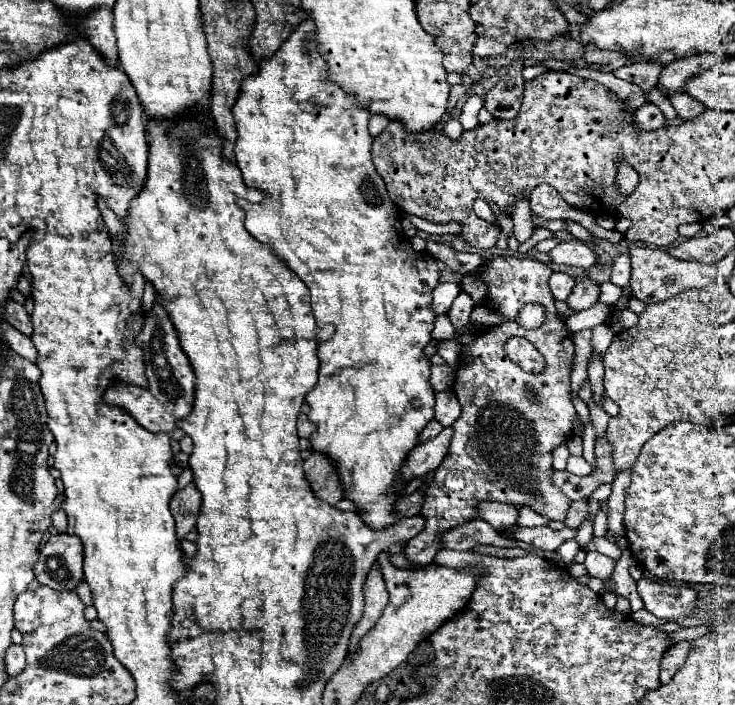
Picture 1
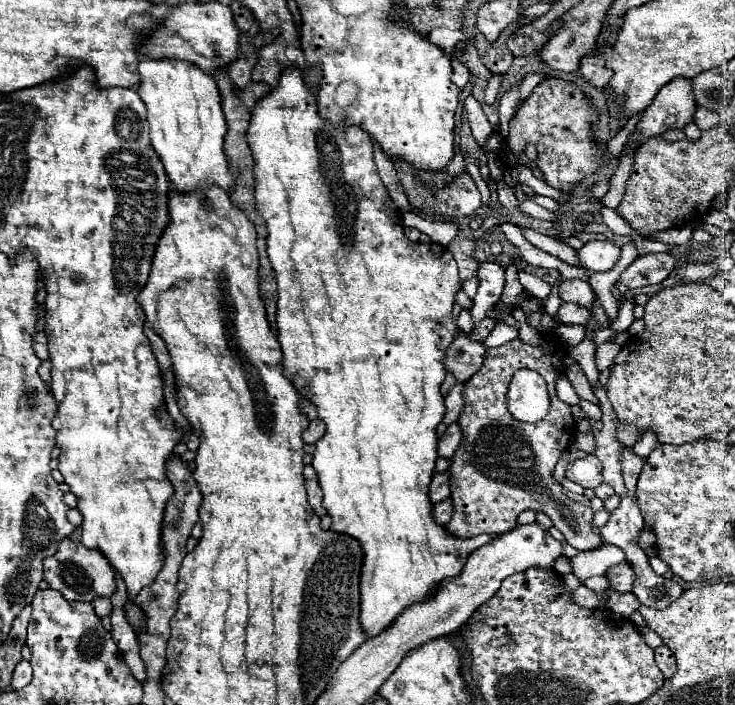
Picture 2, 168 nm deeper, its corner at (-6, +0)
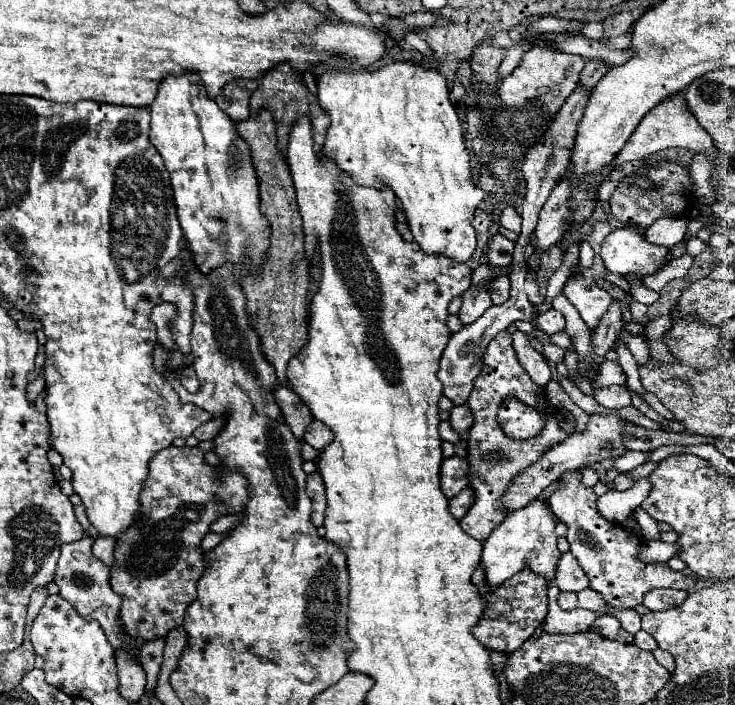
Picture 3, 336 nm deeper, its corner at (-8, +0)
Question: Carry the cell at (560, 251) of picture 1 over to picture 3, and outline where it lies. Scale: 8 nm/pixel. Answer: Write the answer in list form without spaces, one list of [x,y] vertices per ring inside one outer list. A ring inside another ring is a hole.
[[[637,227],[611,231],[601,245],[601,259],[607,271],[637,273],[641,277],[661,271],[669,263],[669,249],[653,245]]]

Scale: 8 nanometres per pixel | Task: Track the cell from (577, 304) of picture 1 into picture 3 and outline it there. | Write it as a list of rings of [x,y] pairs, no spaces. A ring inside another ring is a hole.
[[[547,309],[545,313],[539,313],[537,315],[535,325],[545,335],[553,335],[553,333],[559,333],[559,331],[565,329],[565,317],[559,311],[555,311],[555,309]]]

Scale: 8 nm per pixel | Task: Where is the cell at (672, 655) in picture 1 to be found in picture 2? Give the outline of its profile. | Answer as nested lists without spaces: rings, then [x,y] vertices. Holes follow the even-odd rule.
[[[665,645],[663,647],[657,647],[655,649],[655,661],[657,661],[661,673],[665,675],[665,679],[669,679],[669,677],[673,677],[677,673],[675,655],[673,655],[673,651],[669,647],[665,647]]]

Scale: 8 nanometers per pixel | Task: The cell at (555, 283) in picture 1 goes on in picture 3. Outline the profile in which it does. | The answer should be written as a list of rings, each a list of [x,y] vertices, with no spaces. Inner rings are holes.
[[[577,277],[577,279],[571,279],[563,293],[567,295],[567,299],[575,305],[575,309],[579,311],[581,319],[589,325],[591,331],[597,329],[599,325],[599,319],[607,313],[609,305],[615,301],[607,291],[599,289],[595,285],[593,279],[587,279],[587,277]]]

